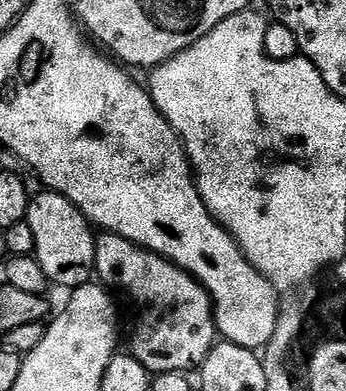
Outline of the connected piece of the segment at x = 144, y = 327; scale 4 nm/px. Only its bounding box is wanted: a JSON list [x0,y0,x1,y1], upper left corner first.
[95,233,217,375]

